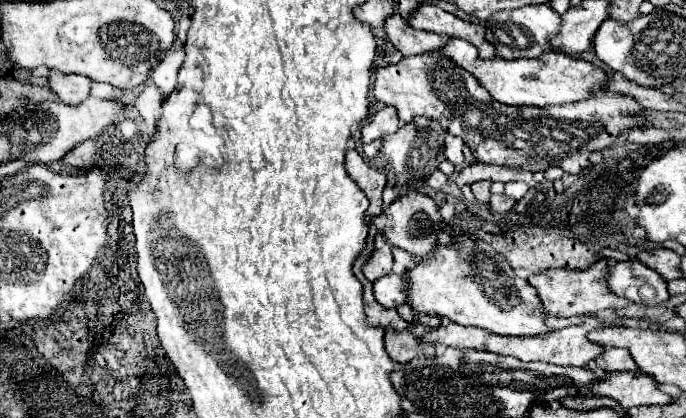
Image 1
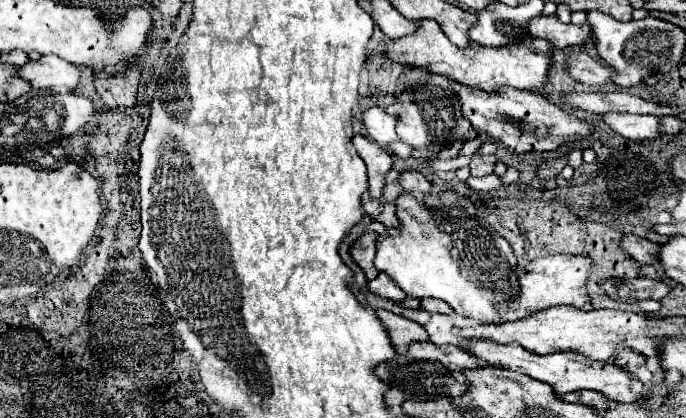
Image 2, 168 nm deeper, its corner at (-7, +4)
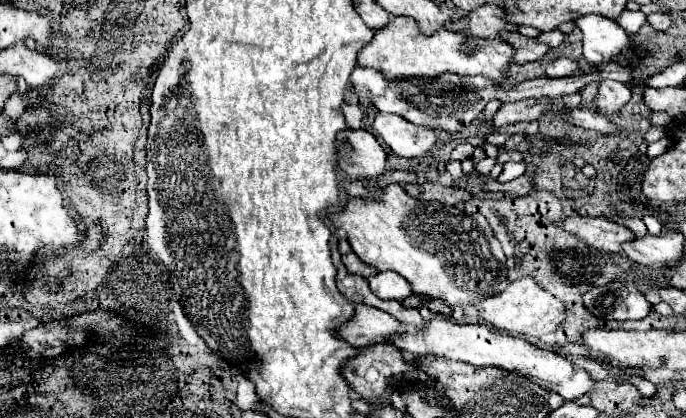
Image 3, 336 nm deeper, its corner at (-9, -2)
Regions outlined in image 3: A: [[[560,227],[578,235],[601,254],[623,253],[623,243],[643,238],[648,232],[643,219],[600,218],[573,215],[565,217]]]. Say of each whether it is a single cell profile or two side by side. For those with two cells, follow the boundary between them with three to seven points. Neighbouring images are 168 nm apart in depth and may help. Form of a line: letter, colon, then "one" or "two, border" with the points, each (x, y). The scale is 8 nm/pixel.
A: two, border (610, 220), (625, 225), (636, 237)

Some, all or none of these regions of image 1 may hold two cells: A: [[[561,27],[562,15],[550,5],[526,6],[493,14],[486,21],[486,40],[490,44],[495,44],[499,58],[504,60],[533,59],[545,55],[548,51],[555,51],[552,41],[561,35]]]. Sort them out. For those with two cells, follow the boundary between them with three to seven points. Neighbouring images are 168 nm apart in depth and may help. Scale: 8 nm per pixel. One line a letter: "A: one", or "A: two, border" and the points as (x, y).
A: one

